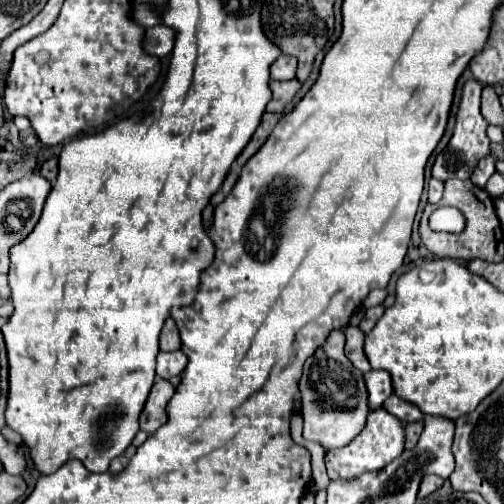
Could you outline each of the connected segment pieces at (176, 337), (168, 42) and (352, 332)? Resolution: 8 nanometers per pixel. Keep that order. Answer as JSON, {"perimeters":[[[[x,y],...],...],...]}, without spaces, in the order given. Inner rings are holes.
{"perimeters":[[[[172,318],[166,320],[162,334],[160,334],[160,350],[162,352],[174,352],[180,350],[180,332],[176,328],[176,322]]],[[[154,26],[146,30],[146,40],[144,40],[144,50],[156,58],[164,58],[166,54],[172,52],[174,46],[174,30],[166,26]]],[[[348,326],[346,328],[346,354],[350,358],[350,362],[362,370],[362,372],[368,372],[372,370],[366,354],[364,354],[364,332],[356,326]]]]}

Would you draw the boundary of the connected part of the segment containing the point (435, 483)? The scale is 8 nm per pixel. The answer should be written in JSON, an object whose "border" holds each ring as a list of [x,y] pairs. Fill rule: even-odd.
{"border":[[[424,476],[424,478],[422,478],[422,482],[420,482],[418,496],[420,496],[420,498],[426,498],[426,496],[430,496],[432,492],[440,490],[442,482],[444,482],[444,480],[442,480],[442,478],[438,478],[438,476]]]}

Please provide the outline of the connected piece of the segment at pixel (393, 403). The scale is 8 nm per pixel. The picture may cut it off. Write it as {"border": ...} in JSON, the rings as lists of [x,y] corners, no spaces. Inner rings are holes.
{"border":[[[392,394],[392,396],[384,402],[384,408],[386,408],[390,414],[394,414],[398,420],[402,420],[404,424],[408,424],[408,422],[418,422],[418,420],[424,418],[424,414],[422,414],[420,410],[416,410],[414,404],[398,398],[396,394]]]}

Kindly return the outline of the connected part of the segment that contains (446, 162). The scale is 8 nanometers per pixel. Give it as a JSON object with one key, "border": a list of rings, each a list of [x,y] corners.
{"border":[[[466,80],[462,86],[462,100],[456,112],[456,126],[454,126],[454,134],[448,142],[448,146],[438,152],[434,166],[432,166],[432,176],[436,180],[446,182],[448,178],[458,178],[458,180],[468,180],[472,170],[476,168],[480,158],[486,158],[492,154],[490,150],[490,140],[486,136],[486,128],[488,122],[486,118],[480,114],[480,92],[482,92],[482,84],[478,84],[476,80]]]}

